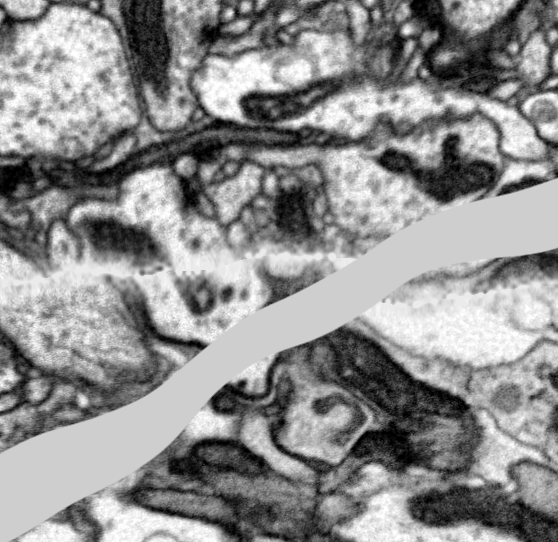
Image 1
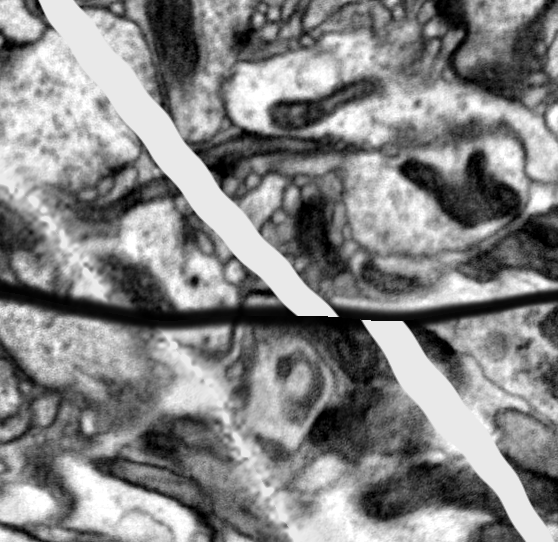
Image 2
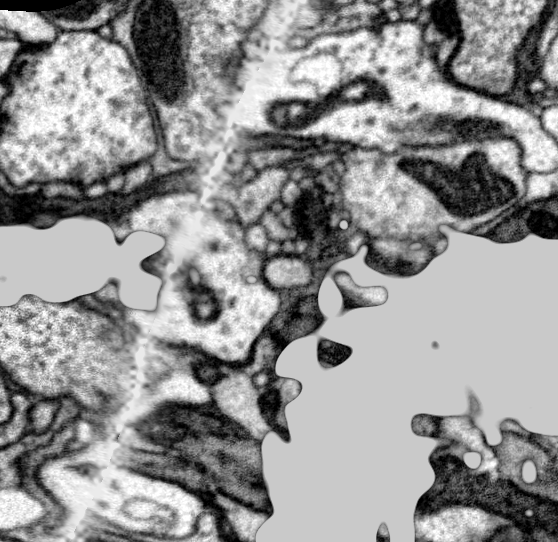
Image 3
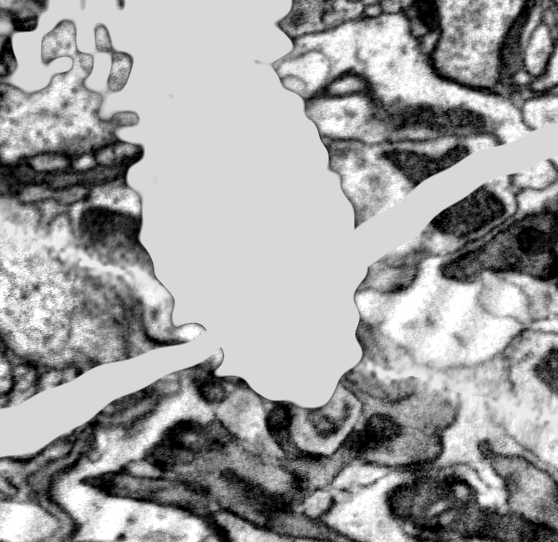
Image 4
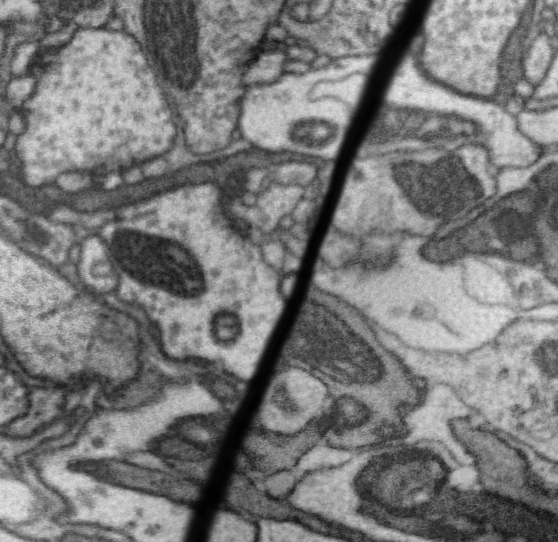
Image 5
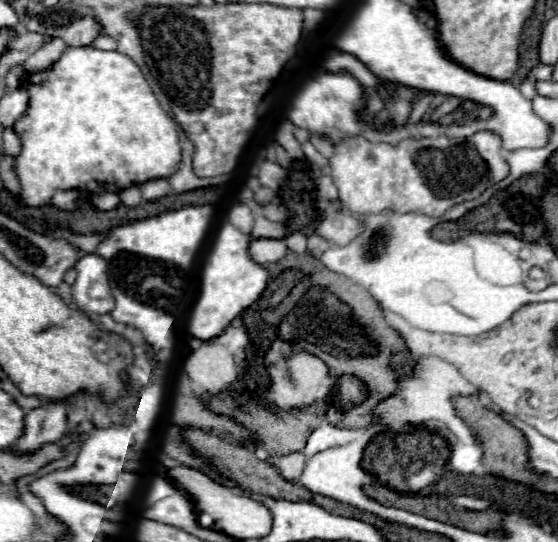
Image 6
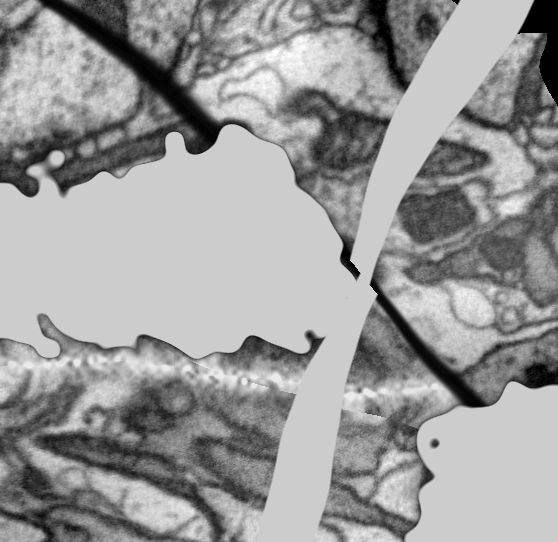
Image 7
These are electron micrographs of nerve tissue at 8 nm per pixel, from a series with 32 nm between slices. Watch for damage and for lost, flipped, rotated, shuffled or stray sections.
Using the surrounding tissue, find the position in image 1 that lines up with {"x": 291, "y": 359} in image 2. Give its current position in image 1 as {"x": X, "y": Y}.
{"x": 329, "y": 401}

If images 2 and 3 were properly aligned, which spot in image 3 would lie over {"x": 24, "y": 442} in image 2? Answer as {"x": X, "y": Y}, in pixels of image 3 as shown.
{"x": 16, "y": 451}

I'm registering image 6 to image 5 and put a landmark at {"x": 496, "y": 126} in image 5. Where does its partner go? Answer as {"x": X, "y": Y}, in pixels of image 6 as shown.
{"x": 512, "y": 110}

